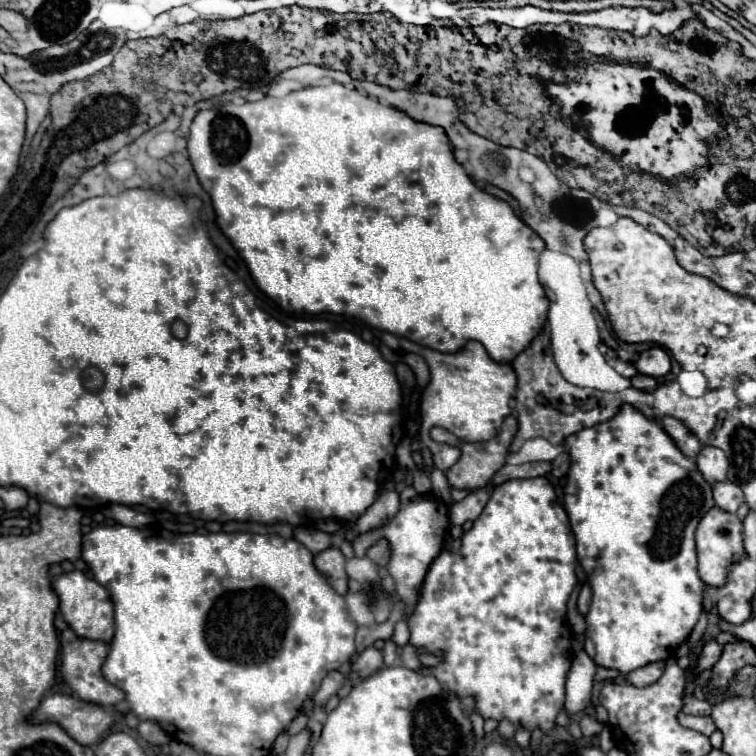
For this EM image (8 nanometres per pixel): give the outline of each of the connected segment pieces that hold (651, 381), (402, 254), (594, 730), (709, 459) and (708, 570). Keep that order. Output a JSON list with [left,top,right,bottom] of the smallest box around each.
[[630,374,658,392],[188,73,550,364],[580,716,602,736],[696,446,728,484],[696,506,746,588]]

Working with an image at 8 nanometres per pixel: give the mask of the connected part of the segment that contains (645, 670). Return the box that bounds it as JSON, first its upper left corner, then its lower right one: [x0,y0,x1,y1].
[626,662,666,686]

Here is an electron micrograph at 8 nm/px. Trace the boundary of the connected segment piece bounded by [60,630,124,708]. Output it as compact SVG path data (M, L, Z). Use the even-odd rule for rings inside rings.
M64 630L60 634L60 642L62 642L62 678L64 682L70 686L70 690L74 694L78 694L78 698L86 700L86 702L94 702L98 706L110 708L118 702L124 700L124 692L120 688L116 688L114 684L106 682L106 678L102 676L102 664L108 656L108 644L102 640L88 640L88 638L78 638L72 630Z

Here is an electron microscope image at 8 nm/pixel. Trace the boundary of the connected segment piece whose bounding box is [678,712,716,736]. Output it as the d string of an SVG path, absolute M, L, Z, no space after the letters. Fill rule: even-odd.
M680 712L680 714L678 714L678 722L680 722L682 726L692 728L692 730L696 730L696 732L702 732L702 734L706 734L706 736L710 736L710 734L716 730L716 726L714 726L714 722L712 722L710 716L690 716L690 714Z

